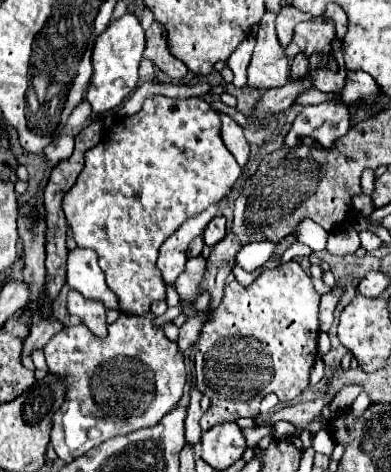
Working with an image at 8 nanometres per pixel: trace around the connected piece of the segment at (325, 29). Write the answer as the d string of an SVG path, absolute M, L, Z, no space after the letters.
M321 16L315 18L313 22L307 24L299 24L295 28L295 36L293 42L289 44L289 48L285 50L285 54L289 58L293 58L299 52L305 52L307 56L311 56L311 52L321 50L325 54L325 60L331 52L331 40L335 38L335 30L333 24L327 24Z

